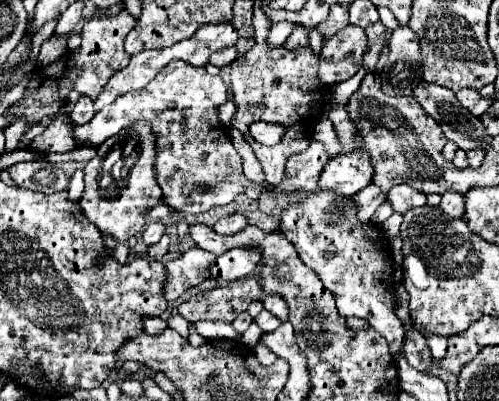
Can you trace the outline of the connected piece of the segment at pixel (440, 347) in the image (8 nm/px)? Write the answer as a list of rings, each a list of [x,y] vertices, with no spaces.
[[[424,333],[424,336],[427,337],[432,357],[437,361],[444,358],[448,348],[447,337],[437,337],[437,335],[429,333]]]

